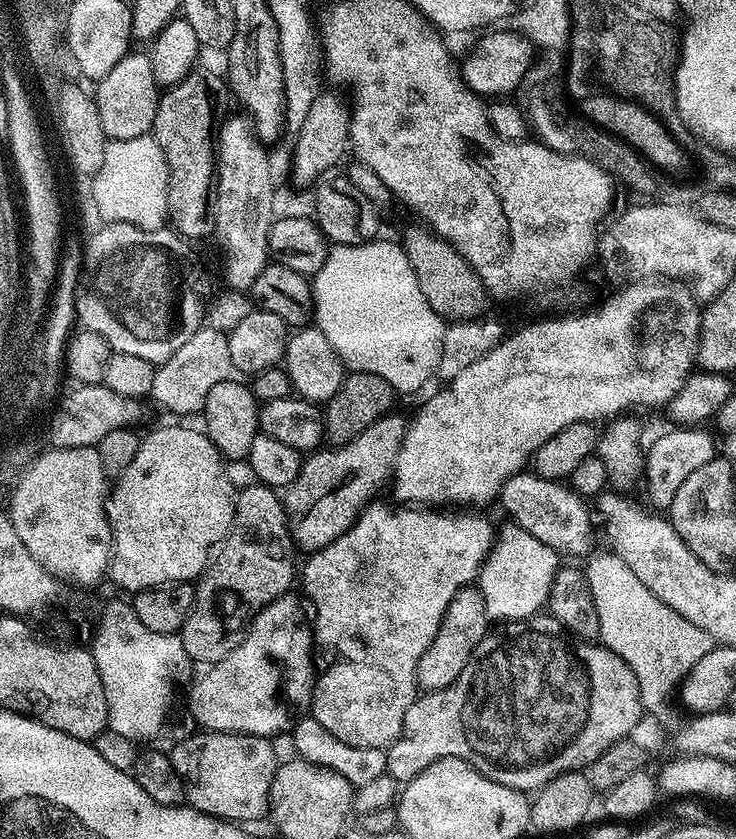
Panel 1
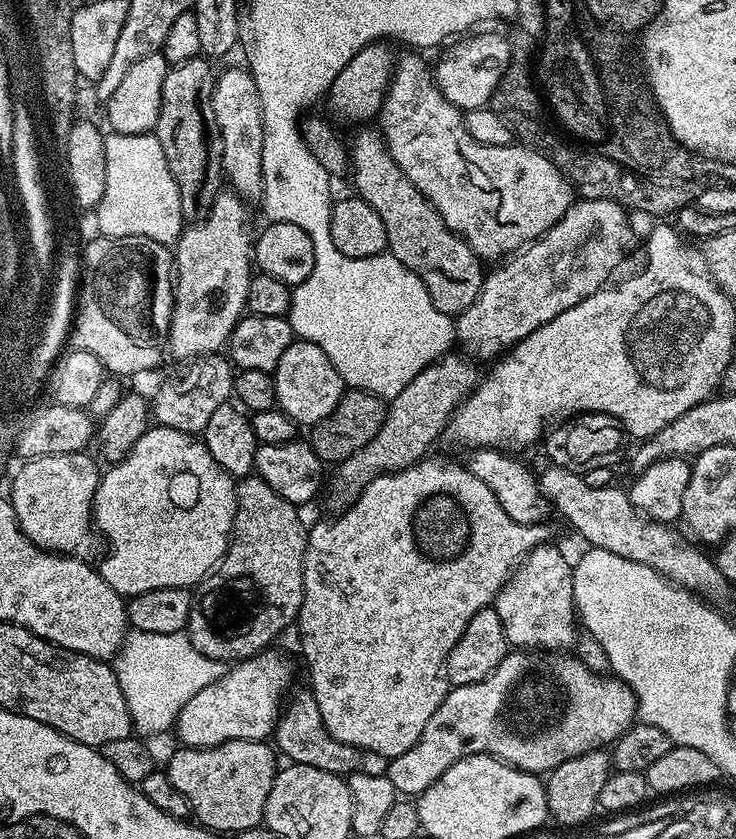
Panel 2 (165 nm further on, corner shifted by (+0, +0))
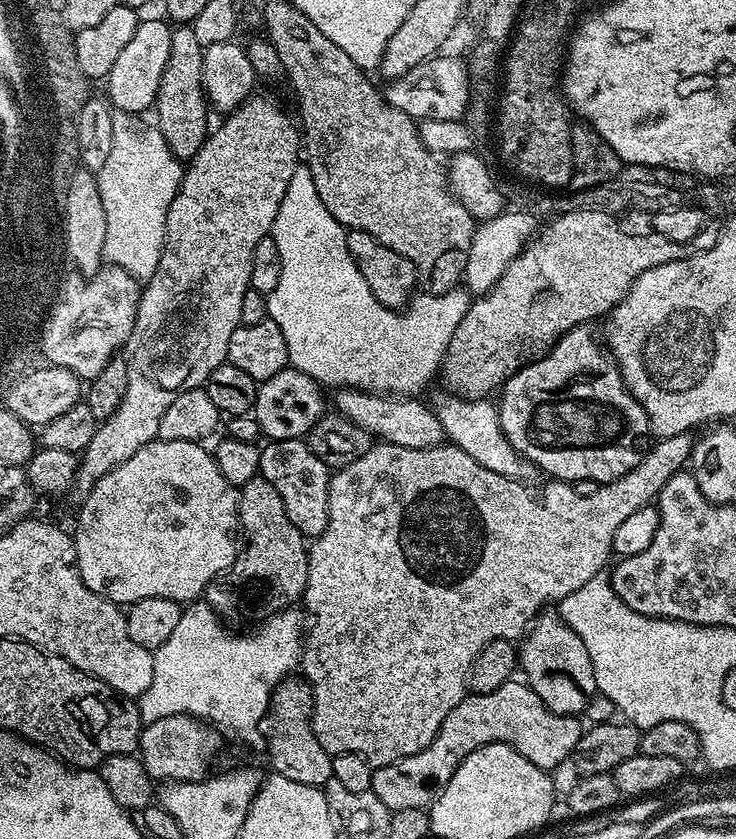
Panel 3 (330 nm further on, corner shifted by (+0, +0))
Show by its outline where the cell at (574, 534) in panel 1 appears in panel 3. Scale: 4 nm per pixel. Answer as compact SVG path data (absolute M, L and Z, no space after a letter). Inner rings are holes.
M346 388L335 393L335 411L350 422L362 426L374 438L381 441L410 446L411 448L435 448L445 443L446 433L442 422L438 422L435 411L428 408L420 398L405 398L378 392L362 392L359 388Z

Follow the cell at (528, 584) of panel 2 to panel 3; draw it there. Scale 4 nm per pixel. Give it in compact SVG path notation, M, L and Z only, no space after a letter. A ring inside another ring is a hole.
M552 610L545 611L532 621L518 648L518 668L521 673L524 671L523 679L532 687L534 694L542 698L544 705L563 716L579 717L588 701L598 692L594 666L590 662L590 654L586 654L586 642L582 642L582 638L578 638L578 634L574 634L574 630L570 630L570 626Z

